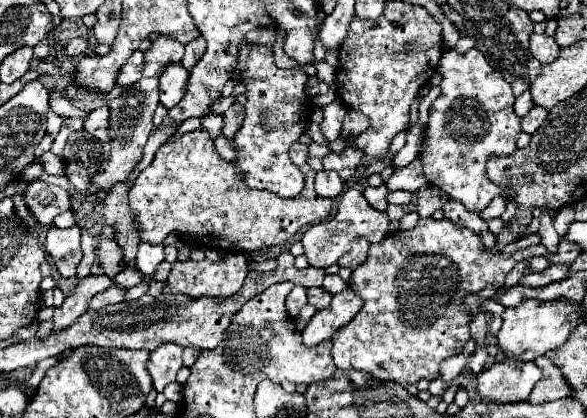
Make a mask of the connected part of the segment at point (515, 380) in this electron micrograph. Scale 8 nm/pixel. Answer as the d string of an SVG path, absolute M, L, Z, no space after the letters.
M511 356L477 374L477 388L485 400L523 402L539 380L541 370L535 362L523 362L521 358Z

